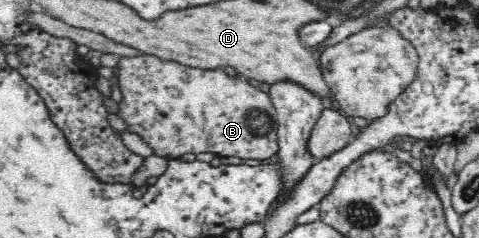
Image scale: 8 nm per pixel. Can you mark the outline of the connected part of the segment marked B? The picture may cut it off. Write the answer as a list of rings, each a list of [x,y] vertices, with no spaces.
[[[142,54],[121,57],[115,68],[114,81],[123,95],[116,113],[127,123],[127,129],[145,141],[157,156],[176,158],[185,153],[209,152],[218,156],[242,159],[267,159],[278,150],[278,113],[271,98],[251,81],[228,75],[223,68],[187,68],[175,61]]]

